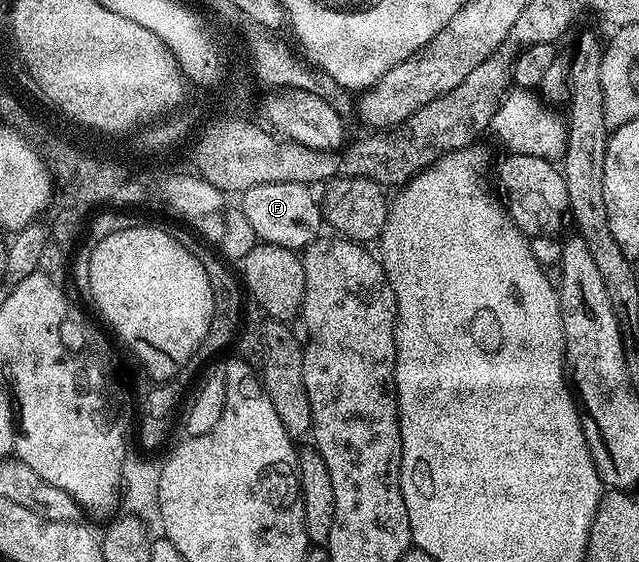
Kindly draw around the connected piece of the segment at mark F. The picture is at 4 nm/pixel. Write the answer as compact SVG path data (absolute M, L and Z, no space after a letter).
M304 182L259 184L240 195L239 208L243 216L247 216L251 228L255 228L260 241L279 244L288 250L301 252L305 247L317 241L323 230L321 207L315 194L313 198L309 190L312 189Z

